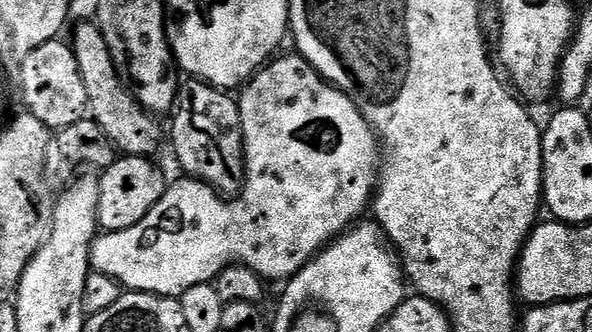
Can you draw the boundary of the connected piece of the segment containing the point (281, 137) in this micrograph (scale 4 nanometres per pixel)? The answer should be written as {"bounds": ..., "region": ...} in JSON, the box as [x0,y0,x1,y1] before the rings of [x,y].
{"bounds":[90,52,382,298],"region":[[[289,52],[285,58],[280,57],[273,57],[267,64],[261,66],[248,79],[238,94],[240,119],[242,120],[240,131],[244,137],[244,189],[240,191],[239,195],[231,200],[221,198],[206,183],[198,182],[195,178],[187,176],[181,177],[181,182],[176,182],[173,186],[171,183],[165,189],[164,194],[158,200],[158,204],[154,204],[154,208],[150,208],[150,212],[146,212],[146,216],[142,220],[138,220],[138,224],[134,224],[134,228],[104,232],[97,237],[90,251],[90,266],[95,273],[105,274],[105,276],[112,278],[113,281],[120,283],[125,291],[158,294],[161,298],[179,298],[180,295],[198,284],[203,282],[215,283],[218,275],[227,266],[245,266],[259,278],[265,280],[271,280],[271,278],[287,280],[294,277],[307,262],[312,261],[329,242],[336,241],[345,230],[349,229],[361,217],[359,214],[363,210],[369,209],[374,197],[378,171],[382,161],[382,151],[376,133],[366,124],[366,120],[360,114],[360,109],[341,90],[337,90],[335,86],[324,81],[323,76],[299,54]]]}

